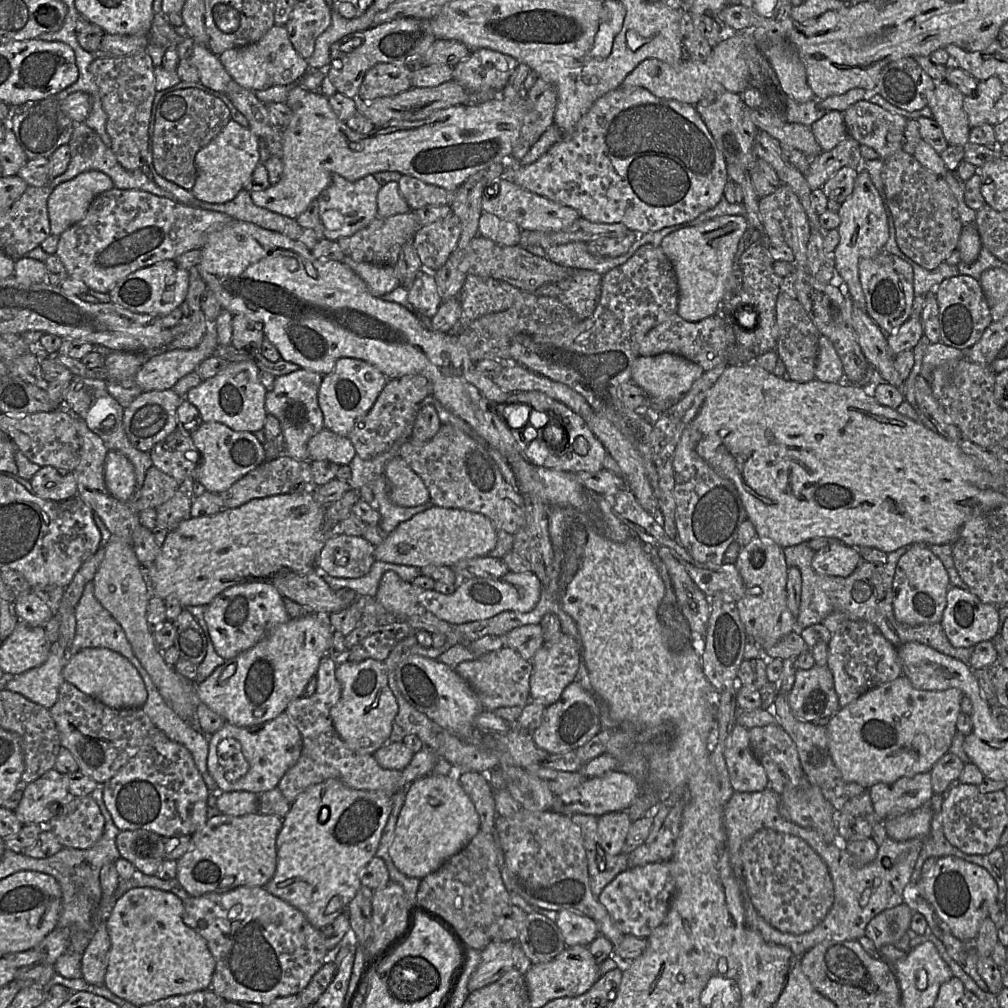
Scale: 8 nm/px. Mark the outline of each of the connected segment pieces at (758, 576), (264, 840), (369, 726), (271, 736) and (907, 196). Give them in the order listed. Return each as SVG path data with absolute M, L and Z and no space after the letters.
M756 536L741 548L735 565L744 584L743 596L736 602L740 619L749 640L764 652L764 649L769 649L783 636L796 630L796 618L787 606L788 566L784 550L773 541Z
M259 812L244 816L219 814L192 835L191 848L177 860L176 879L191 897L224 893L238 887L264 887L277 865L276 839L283 819Z
M374 659L357 663L342 661L336 667L336 678L341 685L341 696L330 710L334 728L351 750L373 755L390 740L399 709L388 686L387 668L383 662Z
M285 711L275 719L256 726L238 727L226 723L208 736L208 772L223 792L249 791L260 795L276 788L285 773L295 765L302 751L302 736Z
M899 150L883 162L885 205L893 217L898 247L921 267L934 269L957 248L963 228L957 201L944 178L926 169L913 155Z

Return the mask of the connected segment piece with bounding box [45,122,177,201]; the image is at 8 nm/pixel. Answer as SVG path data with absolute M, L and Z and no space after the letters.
M83 122L75 125L68 145L71 149L71 160L67 170L63 174L51 179L45 186L55 188L59 184L73 179L80 173L97 170L108 175L112 179L115 188L142 190L157 196L177 201L176 197L171 192L158 186L154 182L153 178L150 178L141 171L129 171L123 168L118 162L111 148L103 142L97 132L89 128Z

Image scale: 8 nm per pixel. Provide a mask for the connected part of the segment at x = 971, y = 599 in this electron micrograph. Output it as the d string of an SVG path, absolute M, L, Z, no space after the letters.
M950 586L947 604L940 625L949 642L956 648L970 648L983 641L992 641L998 633L999 607L983 603L975 594L956 586Z

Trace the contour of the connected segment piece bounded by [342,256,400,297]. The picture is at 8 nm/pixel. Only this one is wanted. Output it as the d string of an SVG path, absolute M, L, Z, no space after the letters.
M347 256L342 262L349 266L366 283L374 296L382 297L400 286L400 280L394 266L356 262Z

